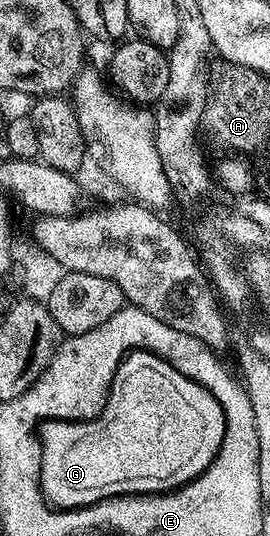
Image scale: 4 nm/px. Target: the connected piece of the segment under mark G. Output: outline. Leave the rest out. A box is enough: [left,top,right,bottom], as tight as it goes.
[30,344,230,510]

